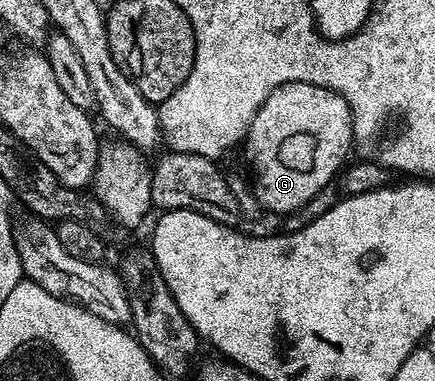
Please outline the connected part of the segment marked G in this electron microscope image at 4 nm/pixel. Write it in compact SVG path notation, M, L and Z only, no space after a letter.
M305 82L286 84L265 98L249 126L246 144L255 175L253 189L261 208L268 213L296 212L340 175L343 159L353 148L351 111L345 98L333 90Z

